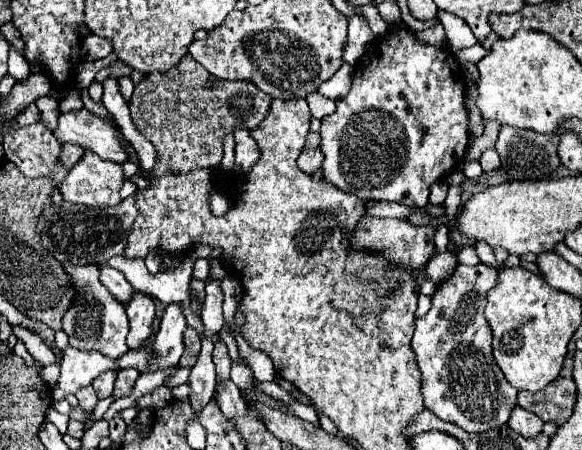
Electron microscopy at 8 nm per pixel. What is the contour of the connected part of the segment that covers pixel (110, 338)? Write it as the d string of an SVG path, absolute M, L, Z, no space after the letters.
M64 263L64 271L70 275L74 291L78 291L78 299L70 305L66 315L62 317L62 331L70 337L70 345L80 351L98 351L110 359L122 357L126 347L126 335L128 335L128 317L124 311L124 305L118 303L110 291L100 281L100 267L92 265L72 265Z

